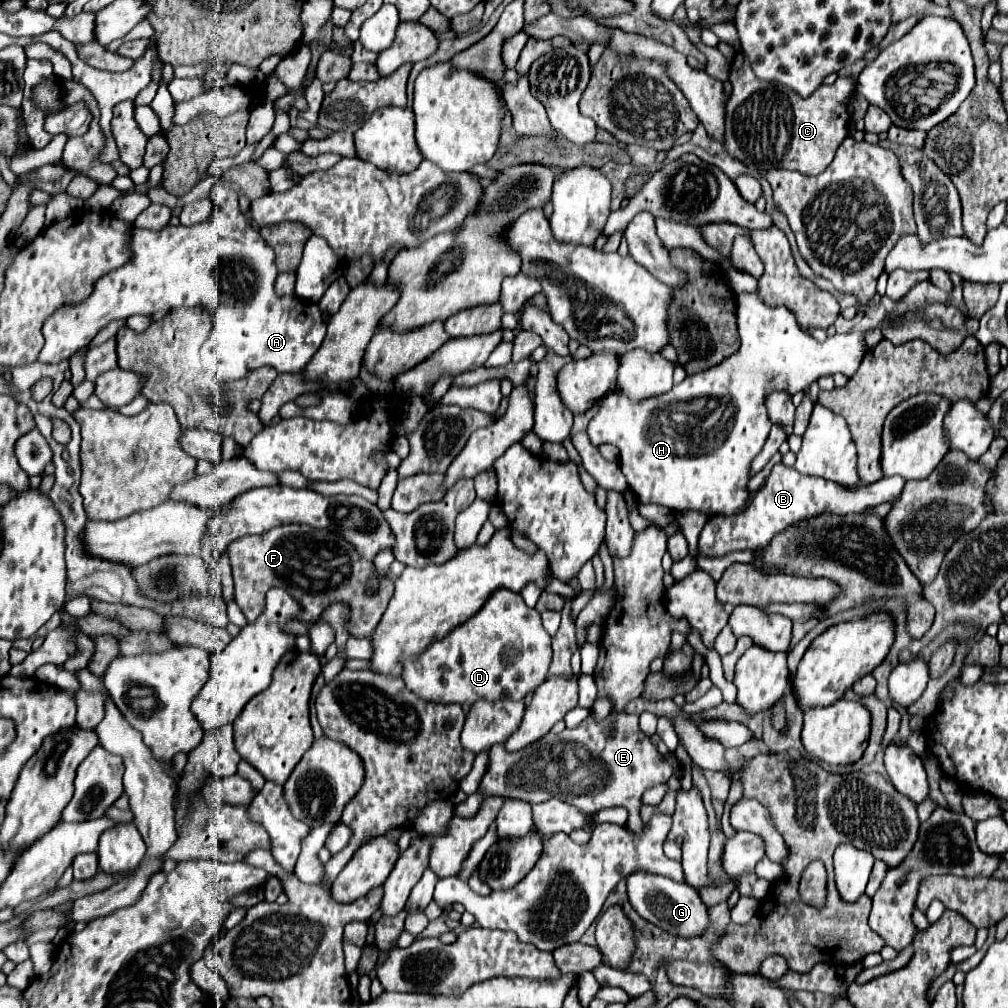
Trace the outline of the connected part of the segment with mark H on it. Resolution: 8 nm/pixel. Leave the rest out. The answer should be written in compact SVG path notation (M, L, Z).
M741 292L737 298L737 324L743 342L739 352L731 354L713 368L687 376L681 384L673 386L671 392L639 404L619 392L607 394L599 412L589 422L587 434L595 446L609 442L619 448L621 470L641 504L661 504L675 512L697 510L709 516L743 512L749 500L747 484L751 478L751 460L759 454L759 450L763 450L771 430L771 420L767 418L763 398L771 390L787 390L789 394L807 390L811 382L825 374L841 372L851 378L869 350L867 332L851 330L847 334L829 336L823 344L819 344L799 328L791 310L783 306L771 308L763 304L759 296L749 292Z

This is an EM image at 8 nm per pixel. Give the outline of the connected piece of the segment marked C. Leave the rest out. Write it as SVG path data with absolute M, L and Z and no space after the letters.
M737 52L731 62L731 84L733 84L733 94L725 106L727 112L725 112L723 144L733 158L743 162L749 170L767 172L775 168L785 168L785 170L799 170L801 174L807 176L817 176L831 164L837 146L847 136L847 126L849 126L847 104L853 94L853 82L849 78L837 78L835 84L831 86L823 84L809 98L801 98L783 84L757 80L751 70L751 64L747 62L747 56L743 52Z

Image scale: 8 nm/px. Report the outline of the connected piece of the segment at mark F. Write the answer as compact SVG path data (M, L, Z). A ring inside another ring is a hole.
M307 524L293 526L293 528L275 526L263 534L247 534L243 538L237 538L235 542L231 542L227 546L227 554L229 554L231 568L233 568L233 578L235 578L235 602L239 604L239 608L243 610L243 614L247 616L249 622L253 622L261 614L263 604L265 604L265 592L273 586L281 586L301 602L303 614L299 616L299 620L305 620L305 622L317 620L321 616L321 612L327 608L327 604L333 600L349 602L349 606L351 606L349 632L355 638L367 638L381 620L394 592L394 581L381 579L375 594L367 594L367 582L377 574L373 562L363 560L345 538L339 538L339 534L335 534L331 530L317 530Z

